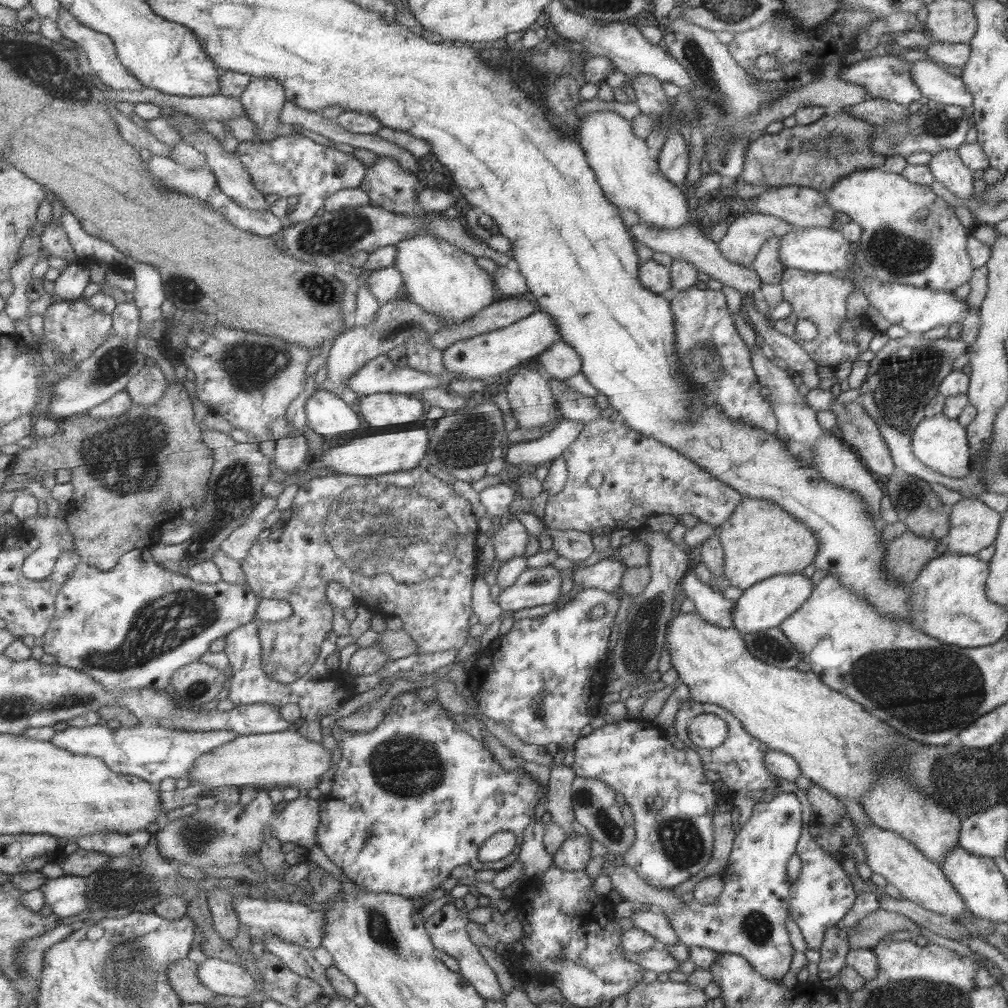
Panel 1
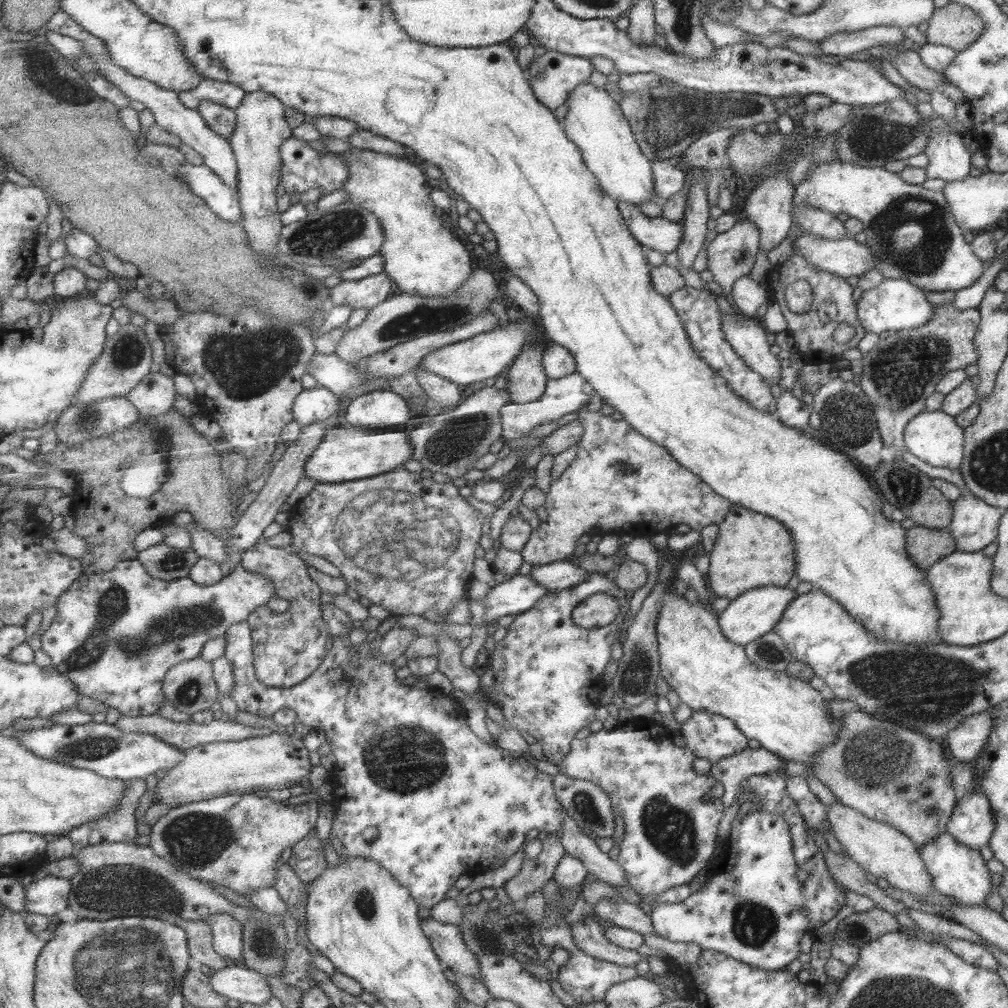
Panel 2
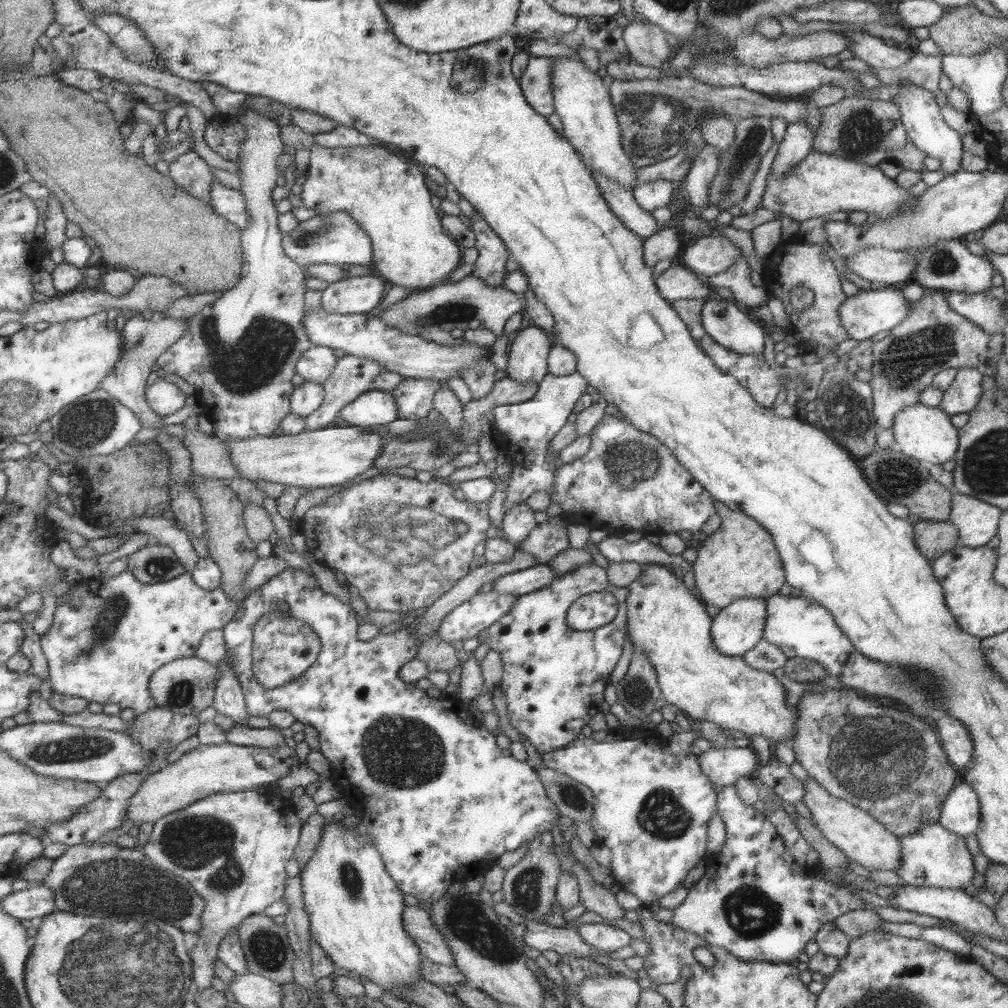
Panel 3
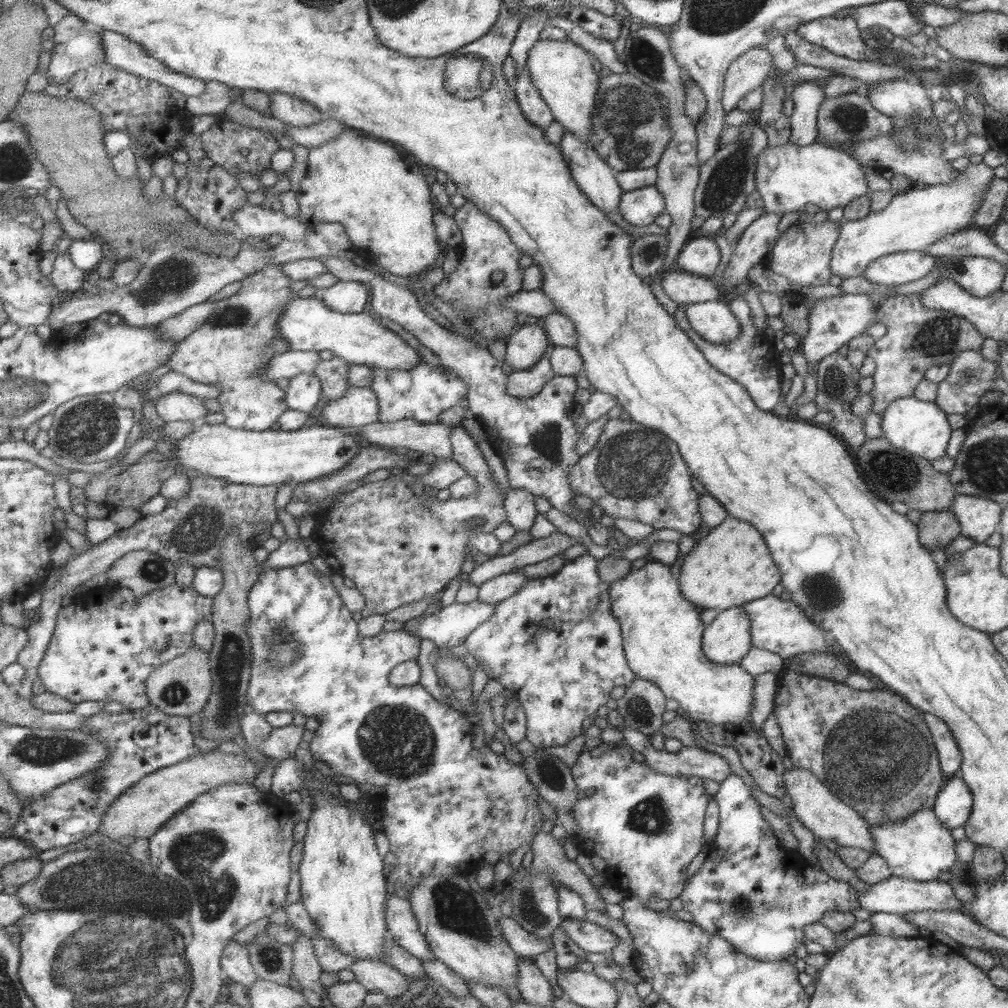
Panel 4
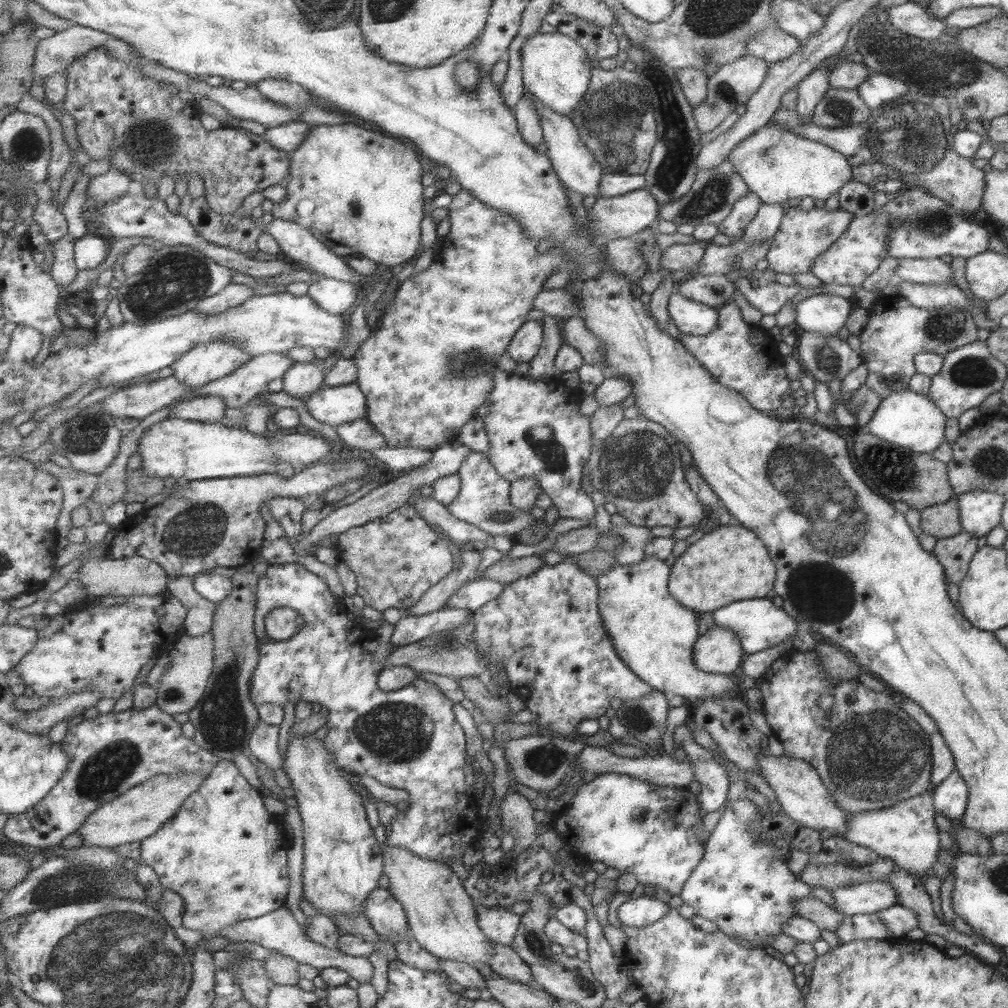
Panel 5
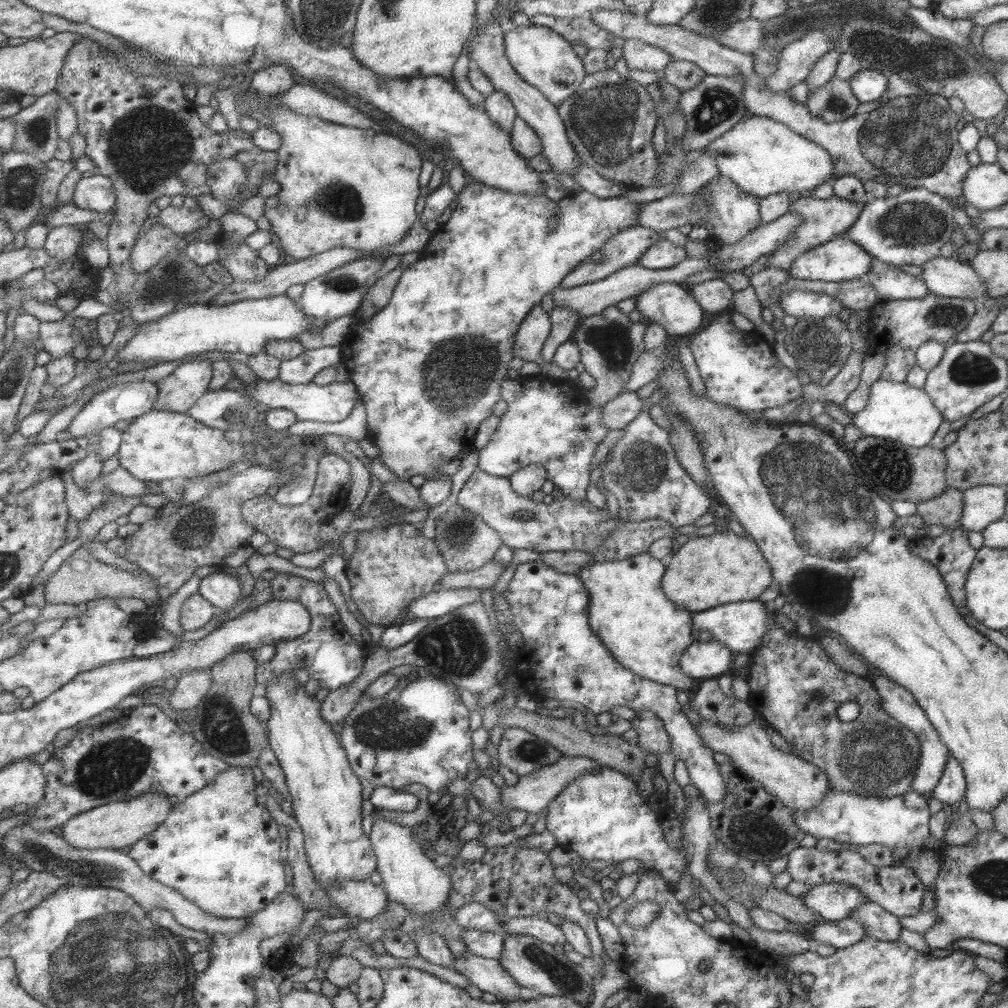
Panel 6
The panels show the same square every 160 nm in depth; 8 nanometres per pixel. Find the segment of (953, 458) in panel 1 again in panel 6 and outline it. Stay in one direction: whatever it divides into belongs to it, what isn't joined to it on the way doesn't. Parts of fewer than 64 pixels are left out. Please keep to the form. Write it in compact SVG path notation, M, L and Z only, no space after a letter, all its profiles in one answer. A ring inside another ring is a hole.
M881 379L871 384L865 406L850 415L851 422L859 428L862 436L889 439L915 448L929 444L937 426L944 419L922 388L915 388L906 381Z

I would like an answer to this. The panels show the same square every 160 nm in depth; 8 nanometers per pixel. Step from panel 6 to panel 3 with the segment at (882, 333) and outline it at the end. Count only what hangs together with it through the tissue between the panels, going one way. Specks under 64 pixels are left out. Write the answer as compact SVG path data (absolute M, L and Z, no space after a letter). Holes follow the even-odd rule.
M925 289L918 300L907 303L907 314L898 325L895 325L889 333L881 340L872 344L872 365L870 368L872 377L868 382L872 390L872 415L879 427L890 429L895 413L904 406L911 406L918 403L919 393L923 387L932 384L935 373L946 368L976 367L985 363L989 356L989 367L996 367L995 362L1002 360L1003 334L998 331L989 340L989 334L983 332L975 323L969 322L954 310L951 310L946 303L947 291L936 291Z

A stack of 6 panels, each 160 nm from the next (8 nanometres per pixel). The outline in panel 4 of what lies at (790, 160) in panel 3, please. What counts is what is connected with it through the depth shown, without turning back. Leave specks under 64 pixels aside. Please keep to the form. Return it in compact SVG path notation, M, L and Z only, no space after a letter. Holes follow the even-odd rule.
M800 81L794 85L790 94L793 101L792 113L787 117L789 122L787 142L797 145L814 143L817 138L816 116L824 99L821 82Z

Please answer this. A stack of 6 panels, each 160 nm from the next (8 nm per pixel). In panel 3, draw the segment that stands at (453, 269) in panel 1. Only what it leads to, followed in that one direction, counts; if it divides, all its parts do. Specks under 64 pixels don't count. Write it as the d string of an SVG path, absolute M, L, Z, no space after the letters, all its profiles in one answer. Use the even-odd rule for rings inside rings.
M315 143L310 148L310 162L307 167L307 172L305 176L307 177L307 182L303 186L303 204L307 208L312 208L316 214L331 214L332 212L337 212L338 210L349 211L356 219L357 222L362 224L362 229L368 232L371 237L373 248L374 248L374 265L377 271L377 275L381 278L387 280L390 284L395 284L399 286L406 286L413 288L414 290L423 286L435 286L439 282L444 282L443 276L447 276L459 262L459 248L457 248L457 243L449 236L443 234L443 228L439 224L439 208L437 207L437 201L433 198L427 182L425 182L425 172L419 170L419 163L411 164L411 162L405 162L399 152L393 147L388 147L387 145L365 145L358 147L339 147L339 148L327 148Z

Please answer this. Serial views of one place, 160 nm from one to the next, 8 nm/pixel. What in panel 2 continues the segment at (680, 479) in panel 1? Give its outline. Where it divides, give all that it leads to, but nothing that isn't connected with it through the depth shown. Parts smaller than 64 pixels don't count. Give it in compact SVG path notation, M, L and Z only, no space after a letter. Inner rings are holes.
M585 406L578 410L577 419L583 425L583 434L575 444L574 461L561 472L559 478L549 482L544 503L547 519L532 530L529 540L520 551L523 562L540 565L567 560L567 556L575 552L577 540L583 534L603 536L622 533L631 537L650 538L658 533L668 533L679 524L699 532L711 524L718 526L725 518L731 503L717 495L699 477L681 467L668 450L635 432L623 419L613 420L599 411L589 412Z

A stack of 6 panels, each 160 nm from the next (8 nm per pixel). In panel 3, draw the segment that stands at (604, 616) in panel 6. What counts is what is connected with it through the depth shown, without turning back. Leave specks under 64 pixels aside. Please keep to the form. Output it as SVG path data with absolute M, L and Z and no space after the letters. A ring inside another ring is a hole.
M647 564L626 586L627 620L626 630L631 646L640 648L656 674L661 698L676 706L694 724L707 721L729 730L739 730L747 738L760 734L771 745L775 742L790 743L794 735L796 708L784 704L784 690L771 672L755 670L741 656L721 654L710 639L712 618L707 615L705 605L694 591L687 589L671 569L658 564Z

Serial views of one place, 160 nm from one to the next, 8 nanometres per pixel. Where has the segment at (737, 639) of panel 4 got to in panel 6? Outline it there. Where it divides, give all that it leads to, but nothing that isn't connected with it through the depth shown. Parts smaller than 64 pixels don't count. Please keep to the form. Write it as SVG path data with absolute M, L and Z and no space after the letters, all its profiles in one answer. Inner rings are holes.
M693 641L678 660L679 668L689 678L716 678L732 670L734 653L720 642Z

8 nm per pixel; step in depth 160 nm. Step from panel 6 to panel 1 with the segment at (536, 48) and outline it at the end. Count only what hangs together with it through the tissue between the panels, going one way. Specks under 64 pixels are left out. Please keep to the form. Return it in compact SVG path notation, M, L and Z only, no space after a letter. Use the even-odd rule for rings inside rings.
M611 111L586 114L577 126L578 145L583 150L605 198L619 209L633 210L643 224L657 229L674 229L696 220L687 207L688 195L669 182L658 169L645 141L633 135L630 122Z

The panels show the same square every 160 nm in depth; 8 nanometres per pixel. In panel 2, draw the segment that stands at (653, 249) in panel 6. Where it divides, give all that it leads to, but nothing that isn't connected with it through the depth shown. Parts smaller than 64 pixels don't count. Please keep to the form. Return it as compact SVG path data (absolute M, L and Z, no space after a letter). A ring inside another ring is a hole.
M748 219L736 220L729 230L717 233L706 247L707 271L729 300L732 282L747 276L757 254L758 228Z

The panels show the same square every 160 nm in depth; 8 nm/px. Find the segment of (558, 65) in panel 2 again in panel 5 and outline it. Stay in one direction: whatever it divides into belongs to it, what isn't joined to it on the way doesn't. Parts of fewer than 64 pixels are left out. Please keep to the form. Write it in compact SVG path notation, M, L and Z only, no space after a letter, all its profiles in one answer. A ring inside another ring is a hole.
M522 93L512 112L513 119L515 119L517 124L517 131L519 131L523 142L533 147L541 144L543 134L541 125L539 125L539 114L536 113L536 108L530 101L528 94Z

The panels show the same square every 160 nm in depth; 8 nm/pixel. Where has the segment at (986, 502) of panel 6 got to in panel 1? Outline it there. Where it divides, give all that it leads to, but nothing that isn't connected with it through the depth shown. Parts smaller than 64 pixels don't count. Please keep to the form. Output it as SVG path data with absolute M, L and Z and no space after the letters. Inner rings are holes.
M962 498L948 507L949 531L944 541L948 552L976 555L981 548L993 545L999 528L1001 514L974 498Z

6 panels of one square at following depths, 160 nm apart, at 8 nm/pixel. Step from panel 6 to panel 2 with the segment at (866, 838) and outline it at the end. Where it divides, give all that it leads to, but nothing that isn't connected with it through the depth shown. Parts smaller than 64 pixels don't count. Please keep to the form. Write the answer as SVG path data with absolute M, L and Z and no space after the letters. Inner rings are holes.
M942 832L930 841L924 842L918 849L925 870L929 873L932 888L939 894L962 902L964 905L985 905L985 897L991 890L989 871L986 861L981 858L978 849L959 844L949 833Z

